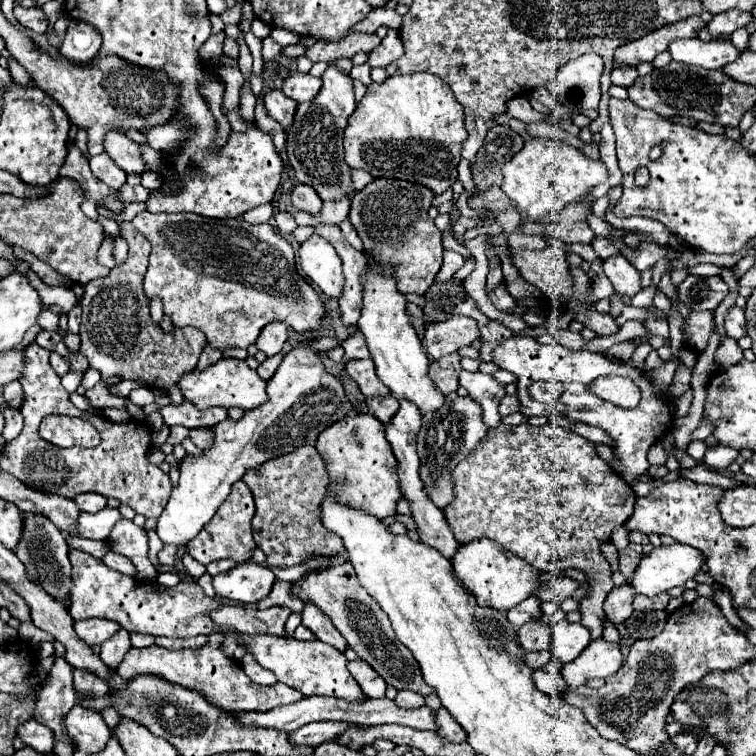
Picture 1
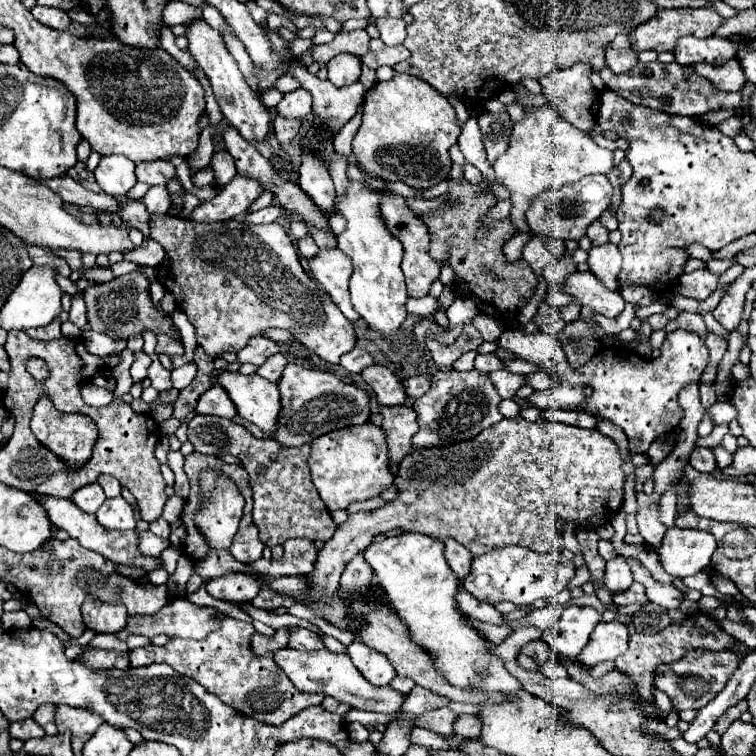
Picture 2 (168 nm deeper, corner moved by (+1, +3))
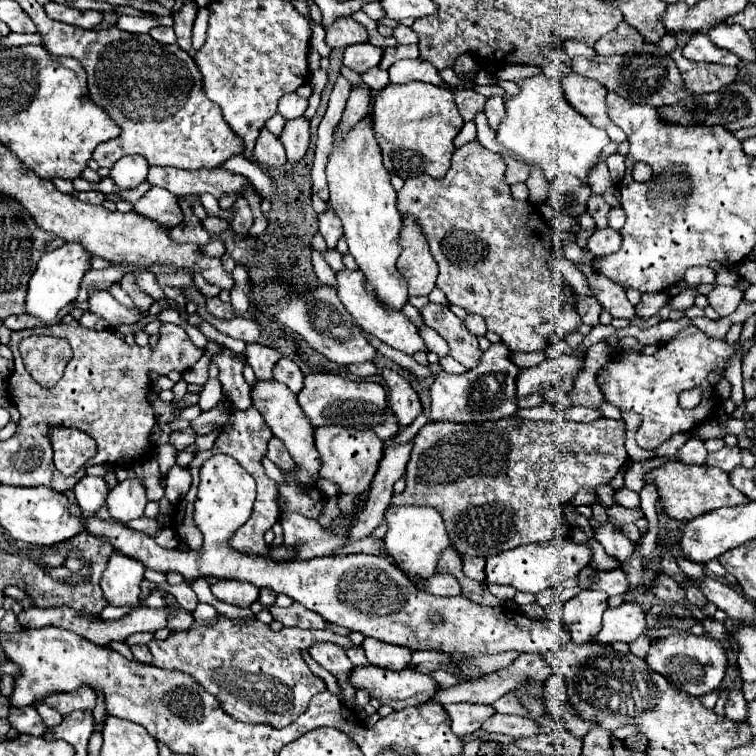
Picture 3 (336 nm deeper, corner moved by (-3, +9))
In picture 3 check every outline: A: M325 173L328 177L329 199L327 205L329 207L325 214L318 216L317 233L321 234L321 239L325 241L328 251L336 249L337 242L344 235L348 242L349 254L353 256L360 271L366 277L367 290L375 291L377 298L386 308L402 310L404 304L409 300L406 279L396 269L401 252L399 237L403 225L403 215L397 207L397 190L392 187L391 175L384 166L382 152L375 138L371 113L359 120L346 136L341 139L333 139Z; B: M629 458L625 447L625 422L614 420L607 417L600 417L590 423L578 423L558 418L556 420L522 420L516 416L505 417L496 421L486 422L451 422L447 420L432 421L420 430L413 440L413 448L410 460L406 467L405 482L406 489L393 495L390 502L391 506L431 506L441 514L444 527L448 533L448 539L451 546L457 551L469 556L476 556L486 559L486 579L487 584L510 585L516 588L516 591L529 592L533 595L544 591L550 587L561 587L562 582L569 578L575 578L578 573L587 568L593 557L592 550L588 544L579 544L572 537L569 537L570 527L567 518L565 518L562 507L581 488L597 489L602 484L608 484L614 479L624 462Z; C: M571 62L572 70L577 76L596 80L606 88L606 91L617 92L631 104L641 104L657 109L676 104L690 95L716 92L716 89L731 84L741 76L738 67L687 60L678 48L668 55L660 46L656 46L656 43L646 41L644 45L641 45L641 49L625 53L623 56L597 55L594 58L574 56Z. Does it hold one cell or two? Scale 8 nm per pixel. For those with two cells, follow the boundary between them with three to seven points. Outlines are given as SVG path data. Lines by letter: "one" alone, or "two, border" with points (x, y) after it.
A: two, border (328, 207), (340, 220), (343, 234)
B: two, border (568, 536), (542, 542), (524, 543), (490, 555), (486, 559)
C: two, border (670, 55), (679, 72), (682, 81), (681, 87), (691, 94)

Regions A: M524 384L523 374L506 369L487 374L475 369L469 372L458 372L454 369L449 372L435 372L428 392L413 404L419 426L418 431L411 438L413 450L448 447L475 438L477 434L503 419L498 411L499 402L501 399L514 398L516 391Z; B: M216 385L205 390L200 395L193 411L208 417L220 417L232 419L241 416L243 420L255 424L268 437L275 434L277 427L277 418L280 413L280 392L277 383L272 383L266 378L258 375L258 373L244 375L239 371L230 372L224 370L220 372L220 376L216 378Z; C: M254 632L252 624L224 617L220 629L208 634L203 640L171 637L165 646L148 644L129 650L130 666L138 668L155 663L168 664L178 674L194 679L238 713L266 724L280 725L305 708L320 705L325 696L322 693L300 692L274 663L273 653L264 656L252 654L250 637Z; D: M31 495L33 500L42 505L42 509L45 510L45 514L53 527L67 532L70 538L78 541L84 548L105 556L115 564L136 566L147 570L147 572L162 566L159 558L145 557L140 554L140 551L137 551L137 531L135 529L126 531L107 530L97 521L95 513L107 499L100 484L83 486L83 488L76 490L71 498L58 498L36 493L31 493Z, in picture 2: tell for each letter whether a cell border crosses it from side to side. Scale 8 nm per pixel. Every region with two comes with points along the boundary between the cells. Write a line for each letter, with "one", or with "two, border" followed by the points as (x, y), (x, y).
A: two, border (487, 374), (487, 378), (501, 398)
B: two, border (216, 385), (227, 394), (237, 413)
C: one
D: two, border (71, 498), (81, 509), (94, 514)

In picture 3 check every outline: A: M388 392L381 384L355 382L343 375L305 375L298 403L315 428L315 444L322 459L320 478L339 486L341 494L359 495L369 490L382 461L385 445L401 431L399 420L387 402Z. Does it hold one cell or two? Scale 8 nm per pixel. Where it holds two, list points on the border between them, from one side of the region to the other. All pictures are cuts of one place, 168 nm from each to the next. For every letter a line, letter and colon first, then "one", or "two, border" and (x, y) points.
A: two, border (315, 428), (319, 425), (339, 424), (356, 429), (368, 429), (385, 444)

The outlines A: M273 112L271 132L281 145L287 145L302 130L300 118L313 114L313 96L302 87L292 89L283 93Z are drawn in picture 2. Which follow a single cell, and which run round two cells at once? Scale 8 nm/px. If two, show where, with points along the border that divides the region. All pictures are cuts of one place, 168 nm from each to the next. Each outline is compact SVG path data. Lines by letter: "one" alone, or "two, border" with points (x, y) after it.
A: two, border (274, 113), (287, 117), (299, 119)

